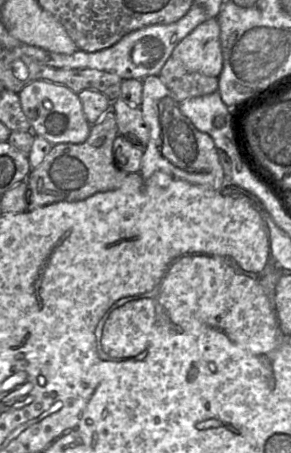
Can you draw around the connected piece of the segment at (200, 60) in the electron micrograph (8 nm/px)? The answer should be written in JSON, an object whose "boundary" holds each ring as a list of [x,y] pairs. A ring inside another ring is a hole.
{"boundary":[[[211,18],[199,24],[175,46],[170,57],[180,61],[191,72],[218,78],[223,68],[223,56],[220,43],[220,26],[217,18]]]}

